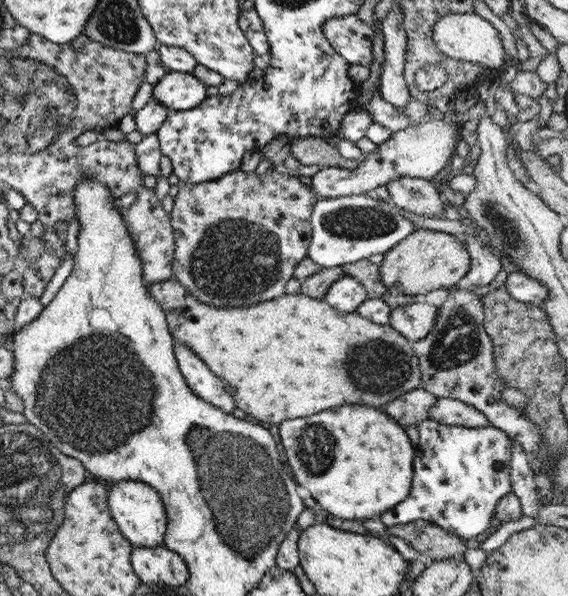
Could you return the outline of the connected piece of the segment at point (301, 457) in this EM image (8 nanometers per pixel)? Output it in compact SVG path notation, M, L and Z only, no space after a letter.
M345 404L339 408L323 410L313 416L281 421L274 428L296 484L299 488L305 488L323 510L335 516L331 516L334 523L340 520L375 519L407 498L414 474L414 448L403 427L391 417L385 416L381 410Z

